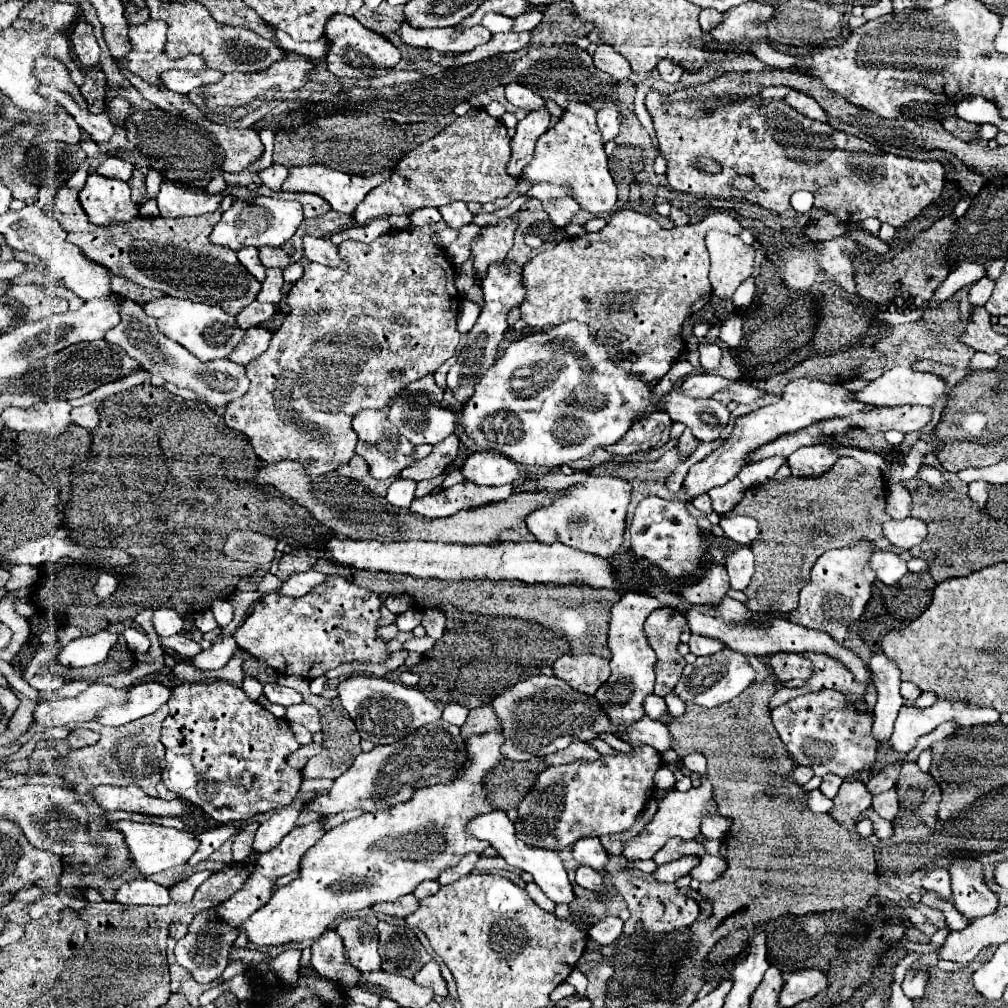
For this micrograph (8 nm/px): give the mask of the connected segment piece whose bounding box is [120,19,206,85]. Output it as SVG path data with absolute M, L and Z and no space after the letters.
M148 19L144 25L130 25L130 43L134 49L120 61L120 65L154 85L162 83L160 73L166 69L206 69L200 57L184 57L180 61L168 59L164 53L164 41L164 21Z

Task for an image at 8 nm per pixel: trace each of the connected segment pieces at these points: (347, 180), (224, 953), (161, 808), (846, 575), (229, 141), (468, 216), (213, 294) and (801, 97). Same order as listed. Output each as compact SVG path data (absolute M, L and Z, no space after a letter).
M308 165L308 167L290 169L290 177L288 177L286 185L284 185L284 191L320 195L322 199L328 201L328 205L330 205L334 211L344 213L344 215L354 215L356 205L358 205L374 187L378 187L382 181L386 181L392 173L394 173L392 169L386 169L386 171L380 171L380 173L372 175L372 177L360 177L360 175L348 175L348 173L332 171L332 169L326 169L324 165Z
M214 907L208 909L208 911L202 911L200 915L196 915L194 921L190 923L190 927L188 927L188 935L186 935L184 939L180 939L180 941L176 943L176 949L174 949L176 961L178 961L182 967L186 967L198 983L204 983L204 985L214 983L216 979L220 979L222 971L224 971L226 965L228 965L230 947L232 947L232 943L234 943L236 937L238 937L236 929L228 929L226 925L220 925L220 921L212 921L212 919L208 917L212 911L214 911Z
M94 787L90 793L94 795L94 803L106 811L130 811L160 817L174 817L184 811L180 799L164 801L160 797L148 797L138 787Z
M860 541L860 545L852 547L852 549L830 549L828 553L824 553L816 561L816 565L812 567L810 581L802 587L800 603L798 603L796 611L788 613L788 621L796 623L796 625L802 625L806 629L820 629L820 631L828 633L830 637L834 637L838 643L842 643L848 635L848 627L862 617L862 613L866 609L866 603L872 597L872 583L876 579L876 575L872 573L870 565L868 565L872 553L874 553L874 543L870 543L870 541Z
M198 115L194 121L208 127L208 131L212 131L212 139L224 149L224 171L228 173L244 171L266 151L254 129L224 129L224 125L204 121L202 117L198 119Z
M456 201L456 205L446 205L444 209L438 209L438 211L442 213L442 219L446 221L446 225L452 229L460 229L472 221L472 213L462 201Z
M60 185L54 195L54 205L48 211L66 231L66 239L76 245L90 261L104 265L114 275L126 277L142 287L152 287L164 295L200 301L206 305L216 305L228 315L238 315L248 307L258 291L260 283L240 265L236 253L230 249L220 249L208 241L214 225L220 221L222 213L208 213L204 217L136 217L136 221L124 225L112 225L112 229L100 229L84 217L84 209L76 197L76 189Z
M790 91L790 93L784 97L784 103L788 103L790 107L794 107L796 111L800 111L804 117L810 117L810 119L828 123L828 117L826 117L824 109L820 109L820 105L816 105L816 101L812 101L812 97L808 97L808 95L804 95L804 93Z

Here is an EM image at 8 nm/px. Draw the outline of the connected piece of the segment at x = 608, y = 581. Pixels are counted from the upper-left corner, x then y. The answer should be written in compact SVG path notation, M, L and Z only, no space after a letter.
M330 537L324 541L326 555L344 567L354 567L370 573L402 573L414 577L434 577L440 581L464 581L464 579L488 579L488 581L522 581L522 583L568 583L580 581L590 587L616 589L612 567L606 559L590 553L574 551L566 545L544 545L532 543L496 543L496 545L448 545L448 543L426 543L426 541L354 541Z

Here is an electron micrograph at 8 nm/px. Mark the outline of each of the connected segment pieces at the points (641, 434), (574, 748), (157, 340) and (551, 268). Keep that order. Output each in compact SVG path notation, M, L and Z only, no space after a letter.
M652 413L652 415L642 417L640 421L632 423L628 433L620 441L616 441L614 445L608 445L604 449L612 455L622 455L622 457L626 457L634 451L650 449L652 445L656 445L656 441L660 441L660 433L668 425L672 425L672 419L668 423L668 415Z
M572 741L566 749L544 757L544 765L562 765L562 763L572 763L572 761L596 761L598 757L600 753L590 743Z
M126 299L120 309L120 315L122 315L122 321L112 331L106 333L106 341L122 347L132 359L140 361L140 365L144 365L144 369L150 371L152 375L160 375L164 381L172 381L178 387L198 393L210 407L226 407L230 401L234 401L236 397L242 397L248 391L248 377L244 373L244 367L226 359L202 363L188 349L164 337L158 331L156 319L146 317L144 309L138 303Z
M630 209L616 211L600 233L560 241L556 247L540 251L530 259L522 273L526 297L520 303L520 319L530 327L560 325L574 319L586 323L594 335L598 331L620 331L626 335L626 353L632 357L632 373L642 381L660 379L684 351L684 341L680 335L682 323L690 315L698 313L711 299L712 288L708 277L710 258L704 237L708 229L722 227L734 227L734 235L742 231L742 225L726 213L714 213L696 225L662 229L644 213Z

